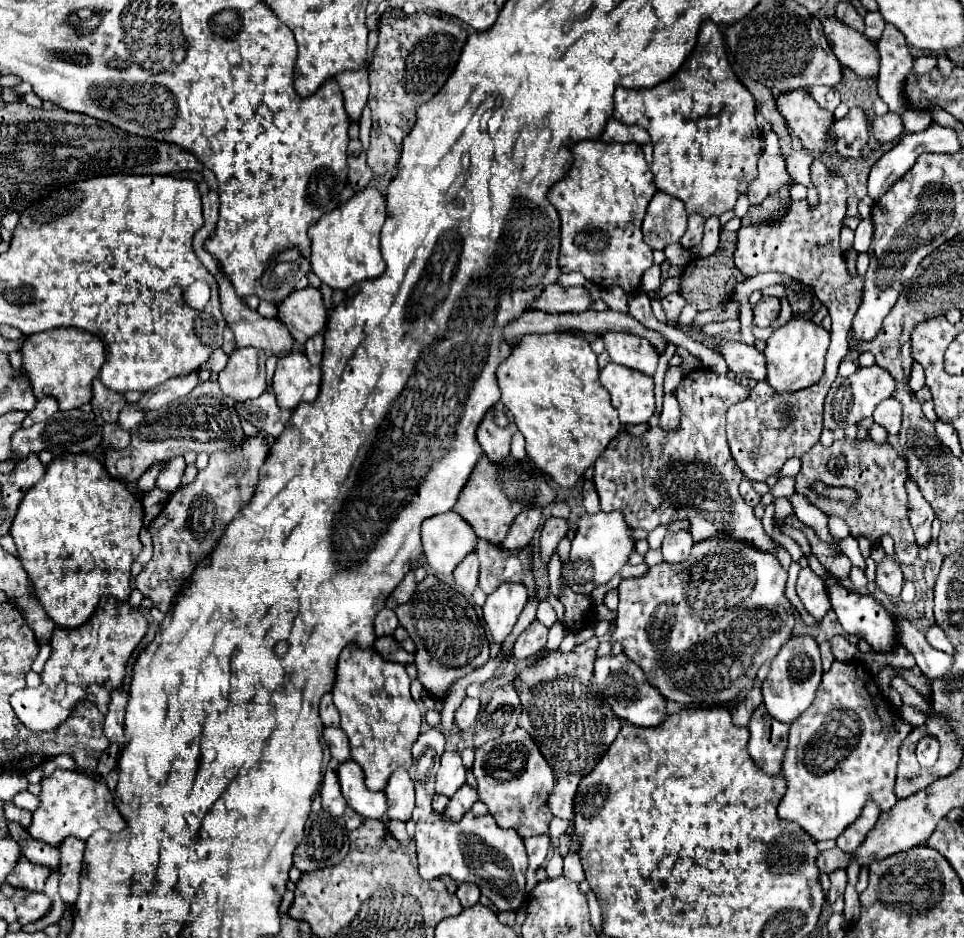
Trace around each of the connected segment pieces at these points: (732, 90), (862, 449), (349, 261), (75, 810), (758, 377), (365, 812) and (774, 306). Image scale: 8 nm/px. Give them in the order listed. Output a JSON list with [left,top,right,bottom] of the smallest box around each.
[[613,21,761,219],[797,439,917,565],[309,187,385,289],[27,769,125,847],[715,341,767,381],[335,761,387,819],[753,297,781,327]]

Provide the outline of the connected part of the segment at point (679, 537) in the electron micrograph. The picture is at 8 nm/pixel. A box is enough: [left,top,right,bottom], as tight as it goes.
[661,531,693,563]

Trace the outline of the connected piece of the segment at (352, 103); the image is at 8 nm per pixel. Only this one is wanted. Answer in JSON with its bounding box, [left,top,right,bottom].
[335,69,369,121]

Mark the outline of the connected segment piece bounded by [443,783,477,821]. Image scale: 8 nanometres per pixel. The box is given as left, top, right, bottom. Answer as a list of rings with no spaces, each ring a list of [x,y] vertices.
[[[467,783],[449,799],[443,815],[449,821],[461,821],[461,817],[473,807],[473,803],[477,801],[477,791],[471,789]]]

